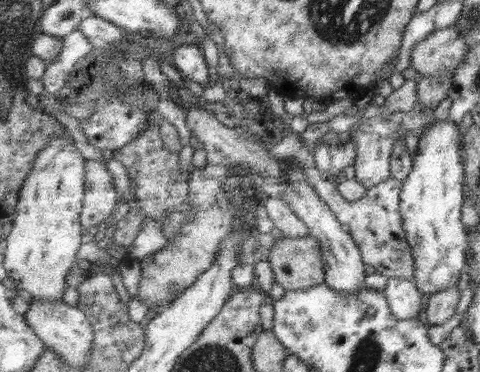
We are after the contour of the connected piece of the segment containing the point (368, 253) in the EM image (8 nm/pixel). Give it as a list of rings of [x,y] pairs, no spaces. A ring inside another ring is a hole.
[[[295,136],[295,140],[280,140],[275,145],[264,142],[263,145],[270,150],[278,160],[297,161],[305,171],[306,180],[309,181],[320,197],[328,204],[329,209],[343,223],[347,224],[349,233],[360,247],[362,258],[366,265],[377,269],[377,273],[386,277],[399,277],[415,280],[415,261],[407,233],[401,217],[401,191],[404,183],[392,175],[380,185],[374,186],[366,192],[366,195],[355,202],[349,202],[341,196],[337,182],[317,168],[311,146],[301,143]]]

